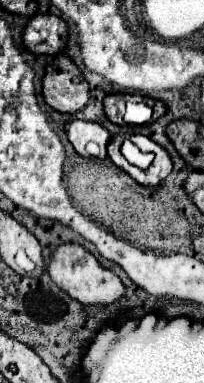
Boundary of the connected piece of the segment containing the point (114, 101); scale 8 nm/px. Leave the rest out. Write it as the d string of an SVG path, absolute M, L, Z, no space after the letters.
M110 93L104 97L104 111L106 111L108 119L116 125L122 125L126 99L128 99L128 95L124 95L124 93Z

